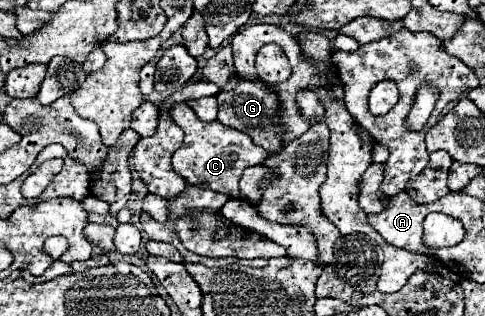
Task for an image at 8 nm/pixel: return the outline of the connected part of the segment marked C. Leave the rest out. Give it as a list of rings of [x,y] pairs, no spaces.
[[[185,102],[173,104],[169,116],[185,132],[183,146],[173,154],[173,160],[171,160],[171,166],[175,168],[175,172],[183,180],[187,180],[187,184],[197,184],[197,186],[203,186],[209,190],[223,192],[231,198],[239,198],[239,178],[241,178],[243,170],[247,166],[263,164],[263,160],[267,158],[267,150],[253,144],[253,140],[247,134],[235,132],[233,128],[219,124],[217,120],[199,122],[195,112]]]

